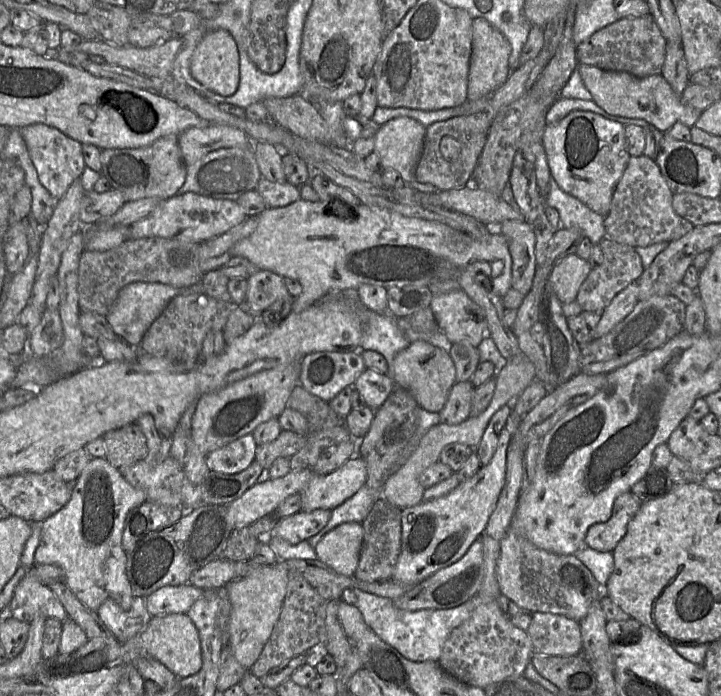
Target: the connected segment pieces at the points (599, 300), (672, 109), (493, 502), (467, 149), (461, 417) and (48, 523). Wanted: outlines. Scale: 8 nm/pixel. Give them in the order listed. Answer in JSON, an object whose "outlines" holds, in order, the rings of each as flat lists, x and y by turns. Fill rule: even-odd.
{"outlines":[[[608,237,602,239,598,245,602,249,604,261,601,266,591,269,575,300,583,311,602,313,619,292,641,277,645,268,635,247,619,244]],[[579,64,579,71,594,102,608,114,643,119,662,133,678,122,691,128,701,114,701,111,681,102,681,97,663,75,637,77,625,71,606,71,586,64]],[[504,427,499,435,498,446,490,463,486,466,481,466,474,476,461,482,447,495,430,501,422,501,416,506,402,509,401,551,392,580,413,587,437,571,457,562,465,555,473,542,481,537,497,506,499,496,506,481,507,451,512,436,512,427]],[[483,111,466,116,455,116,447,120,435,122,426,127,424,147,415,171,415,181,432,184,438,190,450,190,473,185,473,173,487,140,494,115],[445,137,455,138,460,143,460,152,455,160,448,161,440,151,440,142]],[[471,381,455,382,443,409,439,412,440,422,457,425,470,417,472,396,475,387]],[[91,458,73,482,68,503,38,524,41,530,41,541,35,551,35,565,55,564,61,567,64,572,63,582,85,606,94,612,108,599,116,602,123,610,129,610,135,596,126,574,127,553,122,547,122,535,128,513,146,501,146,493,130,485,118,468,105,458]]]}

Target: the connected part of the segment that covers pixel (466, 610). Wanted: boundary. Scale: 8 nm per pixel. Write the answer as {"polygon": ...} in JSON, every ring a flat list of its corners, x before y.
{"polygon":[[352,589,356,593,354,606,361,612,367,626,387,645,413,662,436,661,450,633,470,618,476,608,476,597,450,609,425,609,406,611,397,608,393,600]]}

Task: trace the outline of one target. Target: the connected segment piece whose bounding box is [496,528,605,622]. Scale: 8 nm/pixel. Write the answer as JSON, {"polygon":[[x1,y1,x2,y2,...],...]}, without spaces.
{"polygon":[[510,528,501,540,496,572,501,593,530,613,560,614,580,622,592,603,605,594,576,555,559,555,540,549]]}

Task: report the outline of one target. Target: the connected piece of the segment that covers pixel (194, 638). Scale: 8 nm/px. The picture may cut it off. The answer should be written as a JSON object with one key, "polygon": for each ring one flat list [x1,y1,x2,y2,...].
{"polygon":[[185,614,152,617,139,638,146,651,172,671,178,679,194,675,202,667,199,632,193,621]]}

